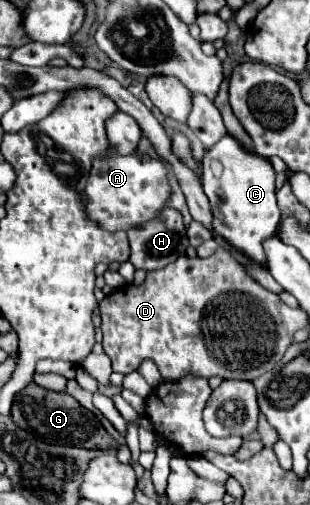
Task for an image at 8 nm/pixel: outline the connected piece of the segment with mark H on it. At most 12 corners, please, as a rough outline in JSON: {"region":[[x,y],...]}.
{"region":[[182,213],[130,229],[136,269],[162,269],[186,253]]}

